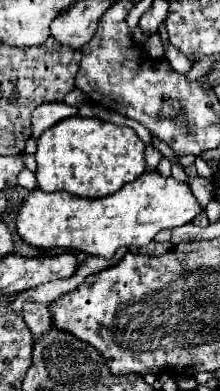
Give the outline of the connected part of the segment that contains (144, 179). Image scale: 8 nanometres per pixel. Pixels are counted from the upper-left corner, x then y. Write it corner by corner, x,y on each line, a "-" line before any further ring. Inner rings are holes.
147,170
119,192
103,198
79,198
67,192
47,194
37,188
25,198
17,214
17,232
27,244
37,248
65,248
113,258
117,248
147,246
159,230
183,226
201,212
203,208
189,184
177,182
173,176
163,178
157,170

